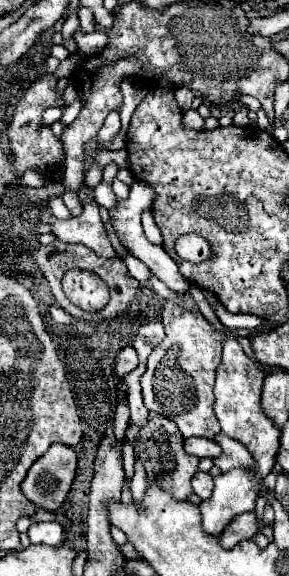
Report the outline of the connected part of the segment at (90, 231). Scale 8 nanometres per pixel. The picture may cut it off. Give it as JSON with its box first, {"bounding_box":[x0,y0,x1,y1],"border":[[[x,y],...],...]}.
{"bounding_box":[40,202,116,258],"border":[[[90,202],[84,206],[82,216],[78,218],[68,218],[68,220],[56,220],[52,216],[50,210],[44,210],[40,214],[40,220],[52,226],[52,234],[58,236],[58,240],[62,242],[70,242],[70,244],[84,244],[88,248],[92,248],[96,254],[106,256],[106,258],[114,258],[116,252],[108,240],[106,228],[100,220],[98,214],[98,204]]]}

